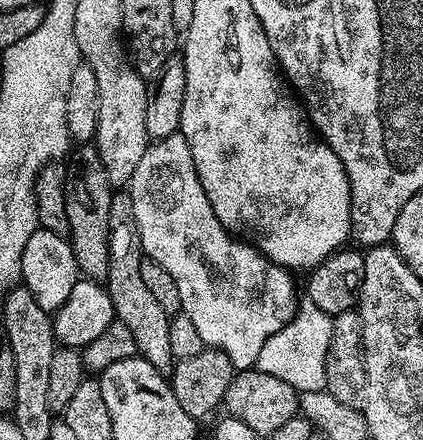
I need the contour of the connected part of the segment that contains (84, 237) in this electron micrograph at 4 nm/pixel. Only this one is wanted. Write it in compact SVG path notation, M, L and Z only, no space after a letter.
M93 143L78 144L72 150L72 157L73 162L68 162L65 170L65 198L69 224L67 240L73 247L80 276L90 281L104 282L106 275L109 274L111 263L109 220L111 219L111 199L115 189L109 182L96 145Z

